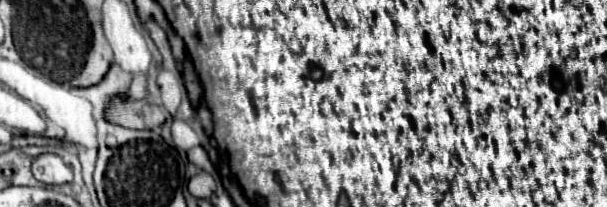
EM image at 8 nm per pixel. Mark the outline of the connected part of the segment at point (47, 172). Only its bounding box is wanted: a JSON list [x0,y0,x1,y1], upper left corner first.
[33,153,73,185]

